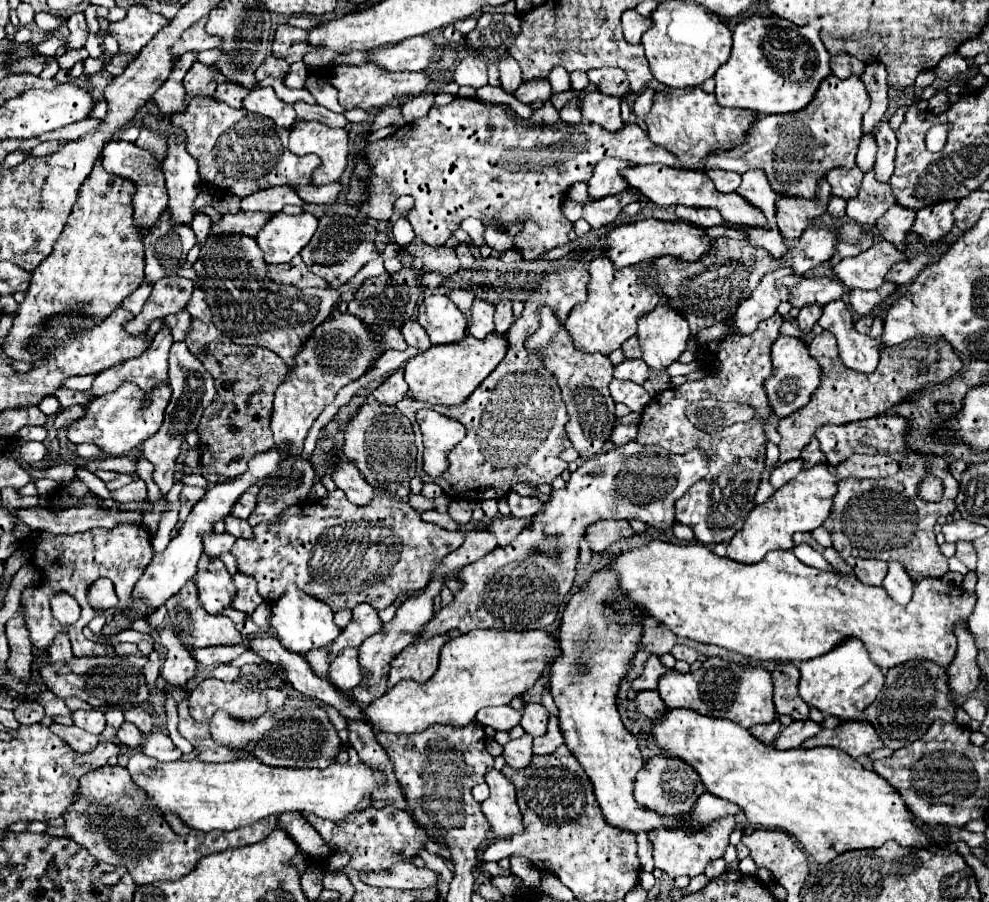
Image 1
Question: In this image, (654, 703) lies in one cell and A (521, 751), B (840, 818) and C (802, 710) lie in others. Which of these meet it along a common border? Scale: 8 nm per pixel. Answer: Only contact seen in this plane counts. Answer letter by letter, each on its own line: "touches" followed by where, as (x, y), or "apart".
A: apart
B: touches (659, 715)
C: apart

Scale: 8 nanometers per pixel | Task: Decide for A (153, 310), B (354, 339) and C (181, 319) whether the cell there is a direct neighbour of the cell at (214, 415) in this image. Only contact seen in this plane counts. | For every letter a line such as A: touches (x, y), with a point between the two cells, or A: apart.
A: touches (189, 297)
B: touches (272, 407)
C: touches (190, 324)

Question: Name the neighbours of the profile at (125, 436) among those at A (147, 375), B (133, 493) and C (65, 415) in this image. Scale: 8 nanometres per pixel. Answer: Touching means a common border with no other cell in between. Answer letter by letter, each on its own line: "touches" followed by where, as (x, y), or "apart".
A: touches (136, 385)
B: apart
C: touches (79, 417)

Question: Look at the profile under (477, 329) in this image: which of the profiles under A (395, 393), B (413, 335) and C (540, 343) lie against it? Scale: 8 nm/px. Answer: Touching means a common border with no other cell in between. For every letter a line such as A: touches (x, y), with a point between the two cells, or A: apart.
A: apart
B: apart
C: apart

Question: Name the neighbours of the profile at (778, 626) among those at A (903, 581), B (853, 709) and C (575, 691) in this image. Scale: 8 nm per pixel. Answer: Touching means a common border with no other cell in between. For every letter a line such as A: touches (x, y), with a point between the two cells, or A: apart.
A: touches (894, 599)
B: touches (840, 642)
C: touches (621, 595)

